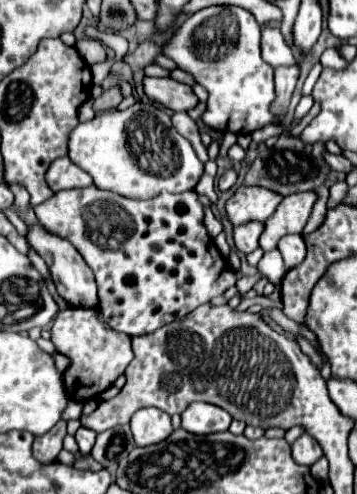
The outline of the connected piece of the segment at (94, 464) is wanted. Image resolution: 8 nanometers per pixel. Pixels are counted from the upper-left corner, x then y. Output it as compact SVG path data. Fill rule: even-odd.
M90 454L76 461L73 466L80 470L91 470L94 472L99 471L103 468L101 464L92 458Z

